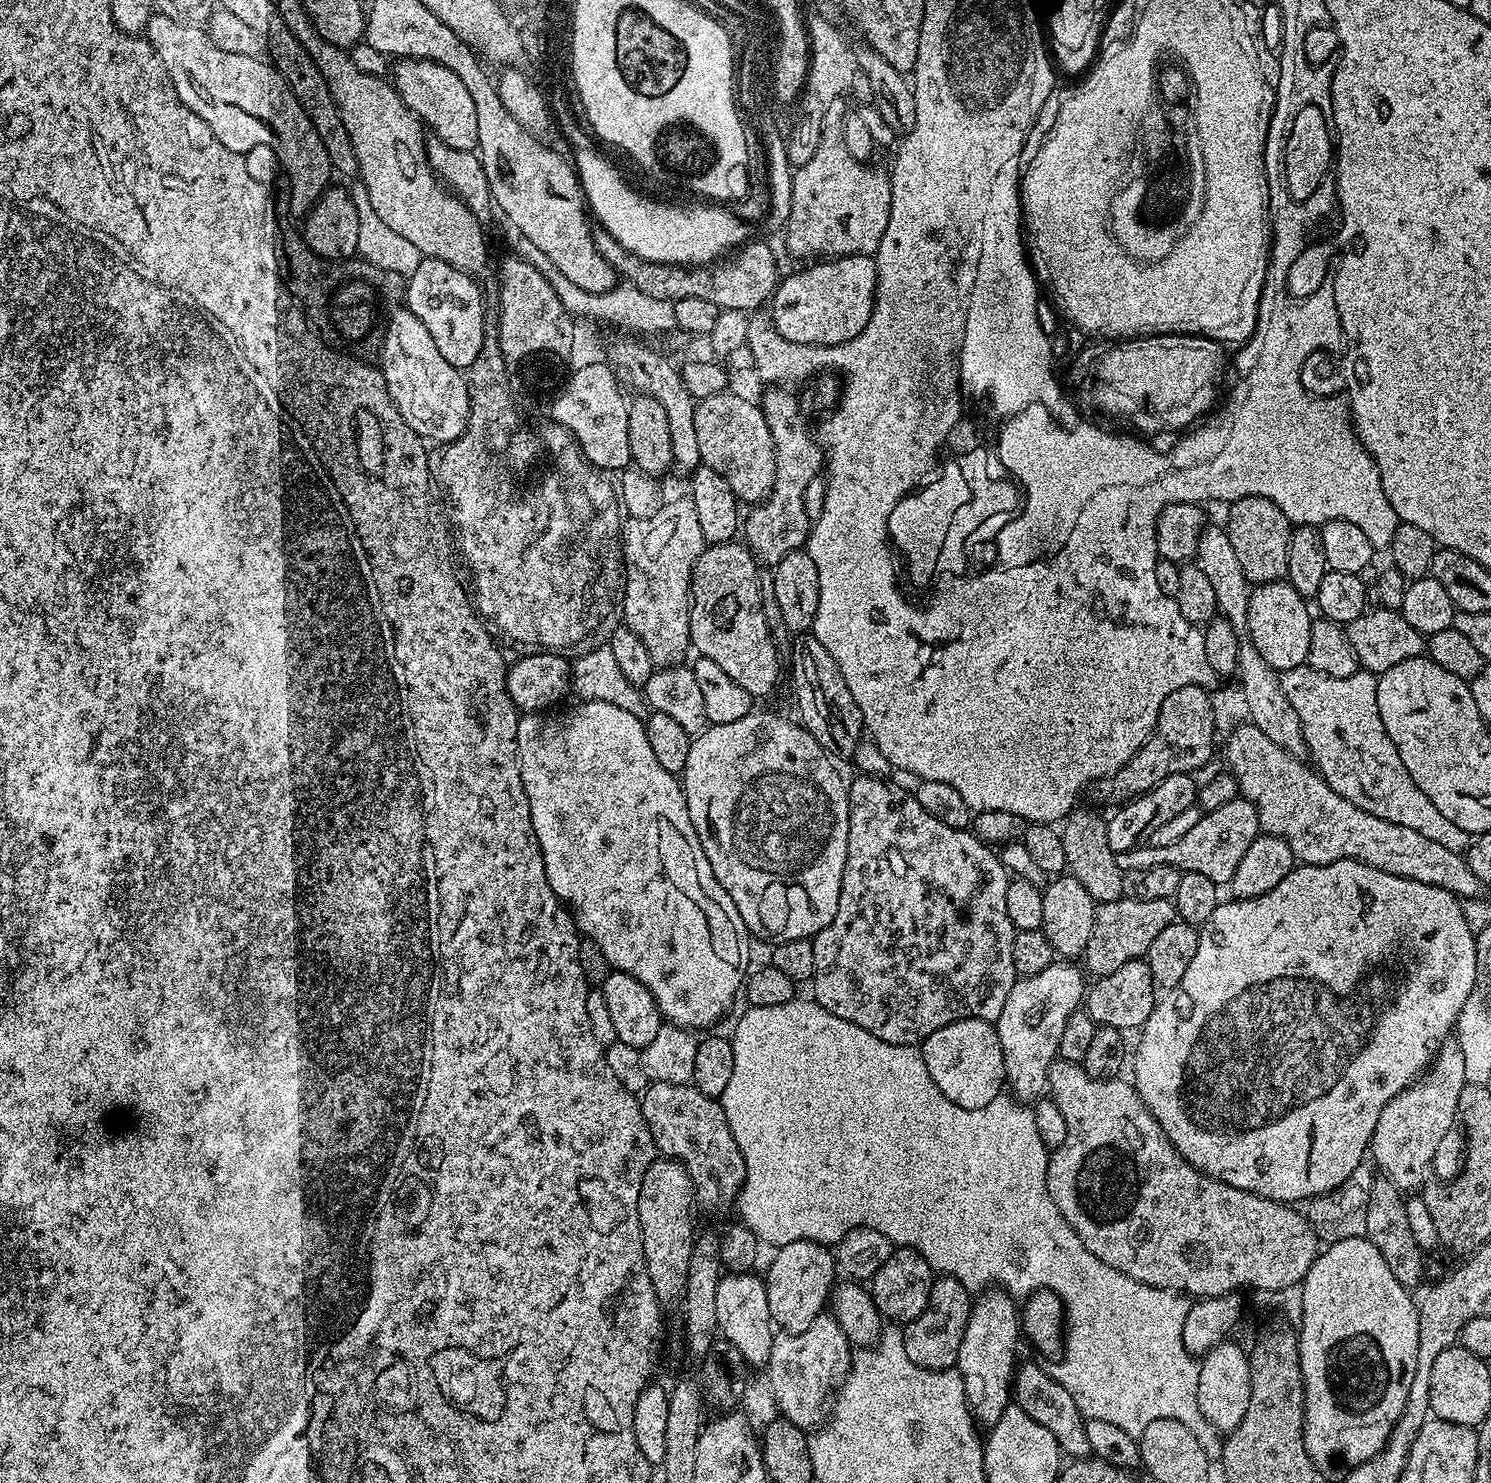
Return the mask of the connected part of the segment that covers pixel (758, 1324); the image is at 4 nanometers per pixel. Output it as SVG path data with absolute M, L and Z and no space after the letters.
M728 1272L721 1275L714 1307L718 1309L719 1335L738 1350L749 1369L763 1369L774 1346L774 1321L770 1314L770 1302L766 1302L763 1279L752 1272Z

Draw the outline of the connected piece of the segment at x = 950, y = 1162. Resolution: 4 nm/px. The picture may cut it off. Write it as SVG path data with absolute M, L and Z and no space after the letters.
M797 998L790 1002L782 1002L782 1006L745 1007L746 1010L741 1014L736 1029L730 1032L734 1046L734 1074L718 1099L726 1114L730 1134L734 1134L734 1142L738 1142L738 1150L742 1150L742 1158L746 1162L746 1178L738 1197L739 1219L747 1224L750 1230L754 1230L760 1242L773 1244L777 1248L799 1240L813 1240L819 1244L835 1246L840 1243L842 1237L850 1234L850 1230L873 1228L894 1246L932 1244L932 1248L923 1249L923 1254L933 1273L953 1276L955 1280L962 1282L962 1286L968 1288L969 1293L979 1293L989 1285L1002 1286L1003 1291L1013 1298L1027 1298L1041 1290L1053 1292L1064 1303L1066 1331L1062 1355L1056 1362L1060 1364L1051 1365L1050 1371L1054 1379L1074 1398L1074 1403L1085 1420L1110 1422L1113 1426L1126 1430L1126 1434L1139 1438L1142 1430L1150 1426L1150 1422L1158 1422L1158 1418L1174 1418L1182 1422L1182 1426L1190 1426L1194 1438L1202 1442L1202 1450L1206 1450L1209 1461L1219 1461L1220 1455L1224 1452L1221 1435L1204 1421L1202 1410L1198 1410L1200 1365L1184 1345L1184 1323L1190 1307L1189 1301L1175 1292L1146 1286L1114 1270L1114 1266L1106 1266L1102 1258L1094 1258L1094 1254L1086 1250L1082 1238L1078 1238L1070 1222L1062 1218L1058 1206L1054 1206L1054 1198L1050 1198L1048 1193L1050 1149L1044 1145L1042 1137L1038 1134L1032 1108L1011 1095L1002 1094L994 1098L990 1106L966 1110L950 1102L950 1098L946 1098L946 1094L942 1094L942 1090L934 1086L934 1078L930 1078L930 1070L926 1070L924 1053L919 1047L882 1042L882 1038L874 1038L870 1030L862 1030L862 1026L854 1026L854 1022L846 1022L846 1018L830 1014L830 1010L817 1004L815 999L807 999Z

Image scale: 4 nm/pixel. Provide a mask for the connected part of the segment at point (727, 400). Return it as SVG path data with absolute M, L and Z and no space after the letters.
M725 390L718 394L710 394L710 398L696 401L694 410L694 431L698 438L698 454L703 467L714 470L730 482L730 490L734 490L737 501L748 506L755 506L765 500L772 492L776 477L776 443L770 434L770 426L766 426L763 407L733 390Z

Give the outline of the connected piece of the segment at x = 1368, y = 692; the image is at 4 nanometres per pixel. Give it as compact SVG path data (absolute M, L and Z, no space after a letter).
M1307 663L1283 672L1284 693L1298 714L1298 722L1302 722L1302 734L1308 740L1308 756L1315 771L1342 798L1354 802L1354 806L1386 818L1386 822L1415 830L1446 846L1446 850L1467 853L1469 832L1462 830L1462 826L1454 826L1418 790L1414 778L1410 778L1410 770L1402 762L1402 754L1390 742L1390 734L1382 726L1382 714L1378 714L1376 681L1373 673L1363 670L1350 674L1350 678L1330 678L1318 674Z

